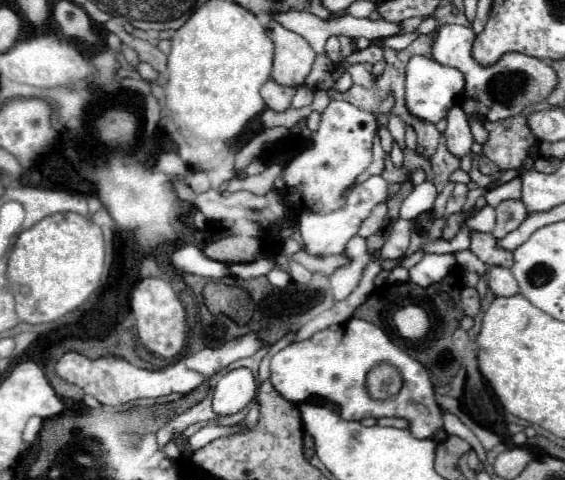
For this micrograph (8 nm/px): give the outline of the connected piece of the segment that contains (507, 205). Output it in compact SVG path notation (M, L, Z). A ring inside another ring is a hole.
M513 200L501 202L495 208L495 212L497 212L497 226L495 226L495 232L493 232L495 238L507 236L515 228L519 228L519 224L527 218L527 210L525 210L523 202L513 202Z

